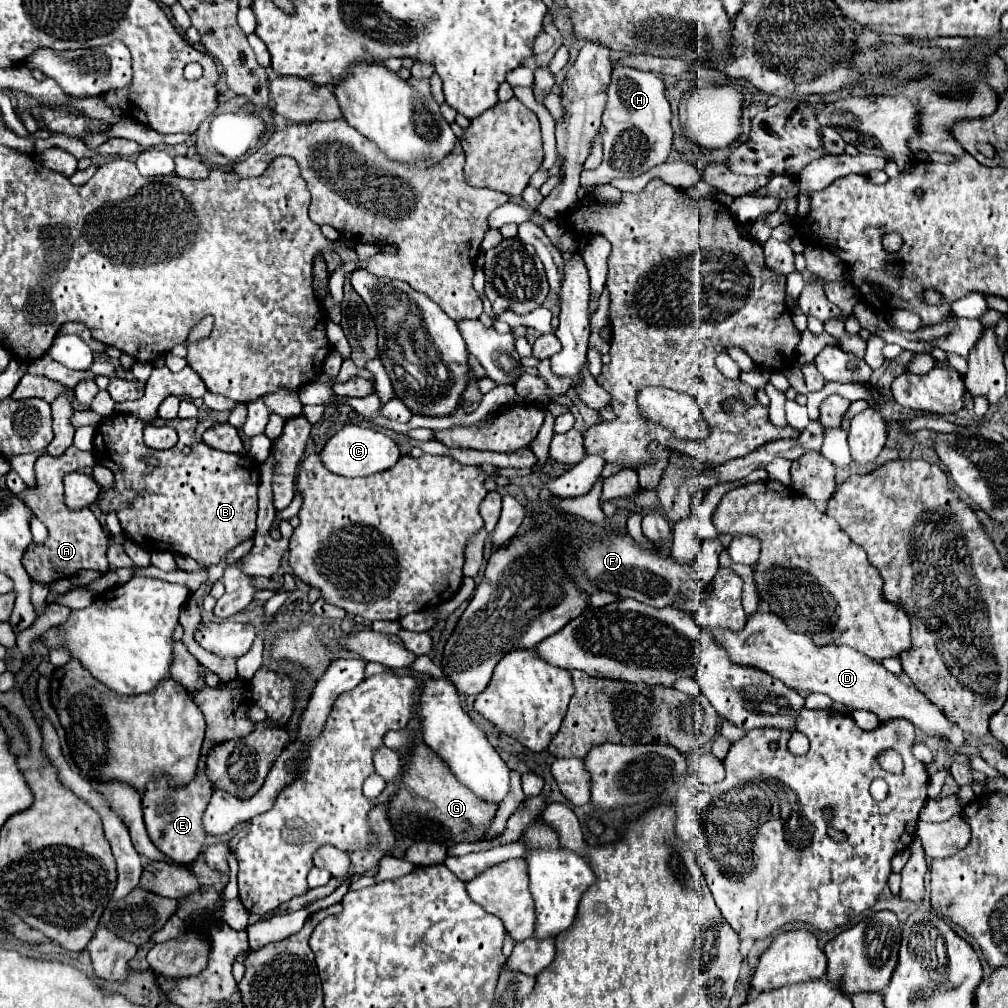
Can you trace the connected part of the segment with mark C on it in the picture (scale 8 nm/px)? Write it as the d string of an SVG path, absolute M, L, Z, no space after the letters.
M345 425L327 441L327 445L321 451L321 457L327 469L331 469L333 473L339 473L345 477L367 477L367 475L391 469L399 461L401 451L399 451L399 445L379 429Z

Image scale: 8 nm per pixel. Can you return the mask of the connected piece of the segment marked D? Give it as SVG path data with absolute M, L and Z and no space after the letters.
M757 611L747 617L747 625L743 627L743 631L731 633L727 629L713 629L713 637L715 637L715 641L719 641L727 649L733 663L759 667L761 671L771 673L773 677L781 679L787 687L793 687L795 691L825 693L835 703L843 703L849 709L849 713L861 711L861 709L875 713L879 717L879 723L887 723L893 719L911 721L927 737L939 737L955 747L963 747L967 743L967 735L959 727L955 727L955 721L949 721L949 717L945 717L945 713L943 713L943 709L939 709L939 705L929 701L929 697L925 693L919 693L919 689L915 689L911 683L907 685L903 679L889 673L879 661L871 661L867 655L863 655L847 645L815 645L807 635L799 635L799 633L789 631L787 625L773 613L759 613Z

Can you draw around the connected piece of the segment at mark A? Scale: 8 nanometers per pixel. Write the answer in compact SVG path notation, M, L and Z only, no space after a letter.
M75 445L67 447L67 451L59 457L41 455L35 461L35 475L37 475L37 491L27 489L21 493L23 501L37 513L37 519L47 527L49 537L43 545L31 543L23 555L23 567L27 569L29 577L37 583L49 585L57 579L71 577L73 573L81 569L97 569L101 573L107 571L107 547L109 547L109 535L103 531L101 523L93 515L91 509L75 509L71 511L65 505L63 477L70 472L79 471L82 468L92 467L97 463L95 452L79 451Z

